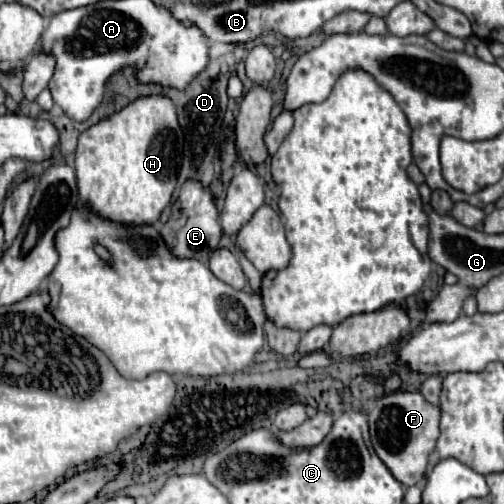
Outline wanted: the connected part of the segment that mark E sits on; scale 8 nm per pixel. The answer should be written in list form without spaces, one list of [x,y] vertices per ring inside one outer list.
[[[194,179],[184,181],[178,199],[170,207],[170,217],[164,223],[164,227],[160,229],[160,233],[174,255],[206,261],[212,255],[212,251],[218,247],[218,241],[222,237],[222,229],[218,223],[216,197],[212,195],[212,191],[206,185],[202,185],[200,181],[194,181]]]

